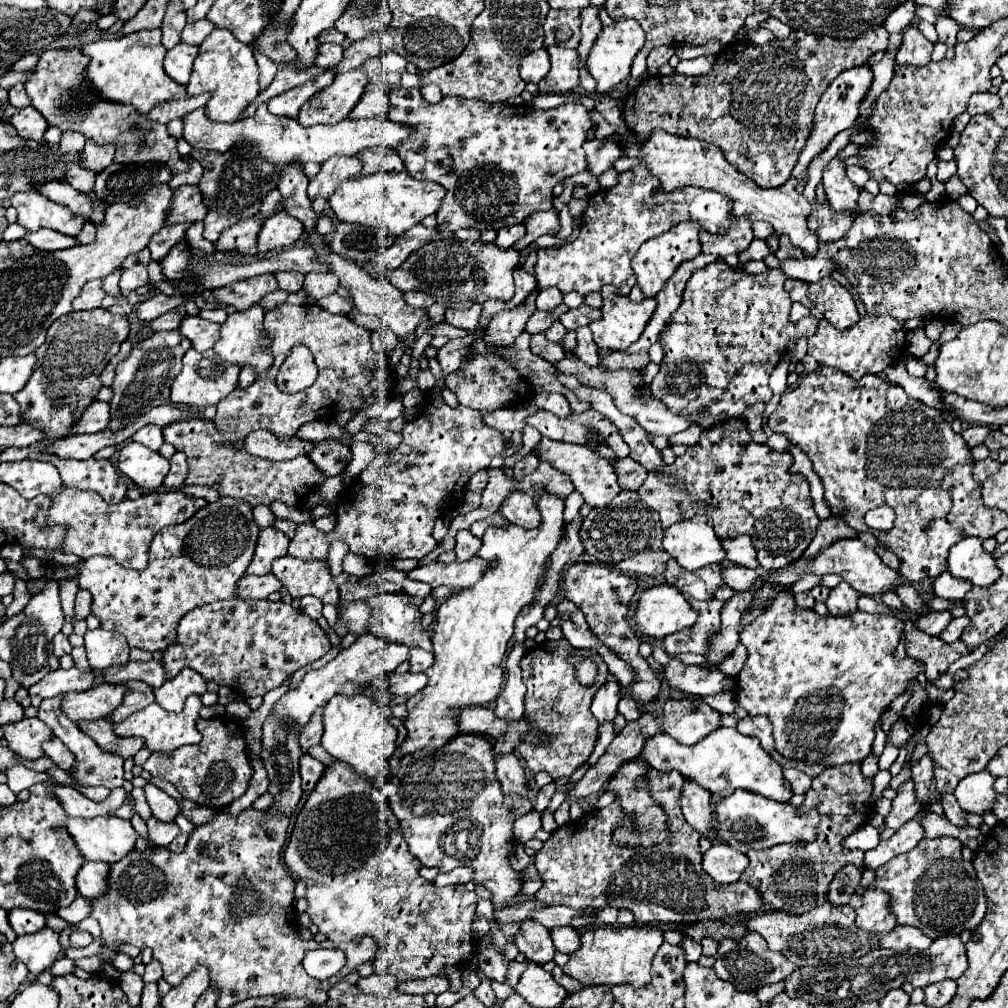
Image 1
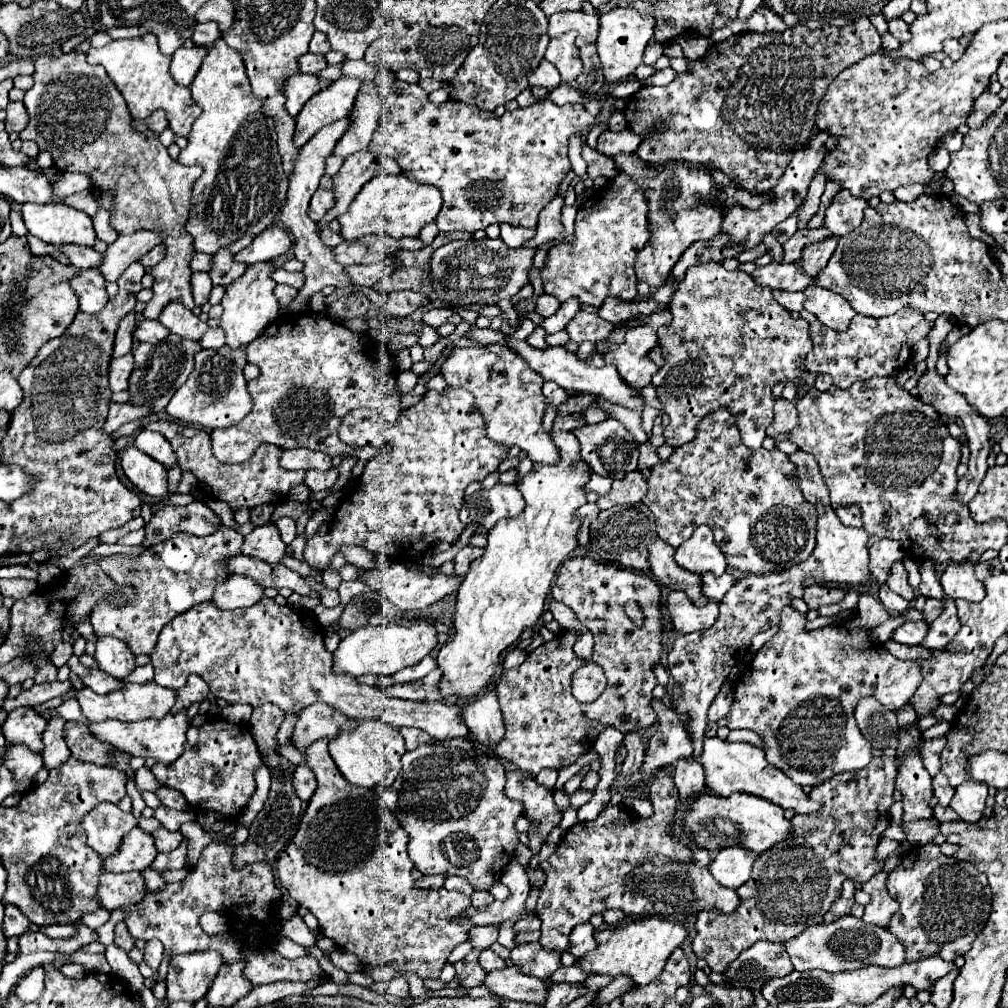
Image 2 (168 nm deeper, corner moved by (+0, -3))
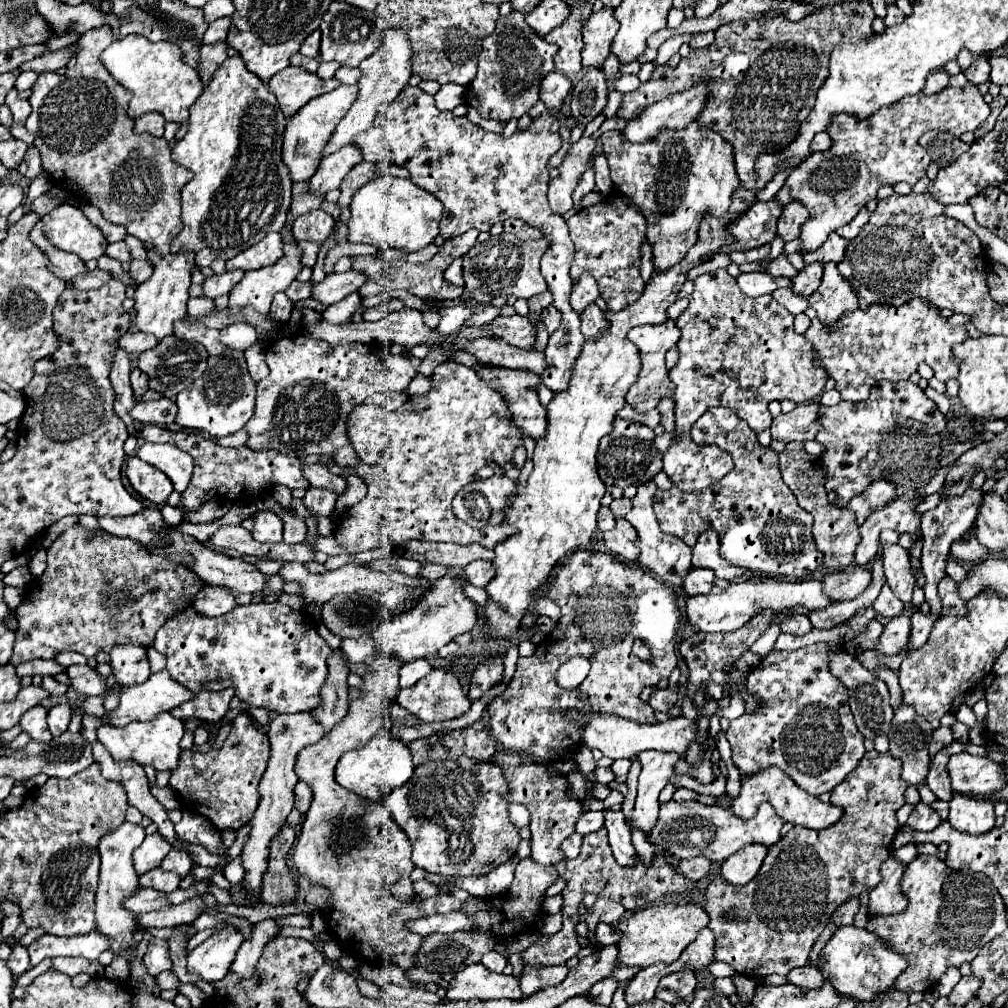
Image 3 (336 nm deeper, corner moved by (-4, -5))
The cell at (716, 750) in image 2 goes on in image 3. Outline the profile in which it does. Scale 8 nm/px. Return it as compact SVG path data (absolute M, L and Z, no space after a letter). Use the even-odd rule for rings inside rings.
M770 767L768 771L762 771L760 775L752 775L752 779L742 779L742 789L740 789L740 795L732 801L732 811L742 819L752 819L760 803L770 803L776 815L782 817L784 823L792 823L796 827L806 827L814 831L820 831L838 823L844 813L842 807L822 803L818 797L808 795L804 789L796 787L796 783L792 783L792 779L788 779L788 775L784 775L784 771L776 767Z

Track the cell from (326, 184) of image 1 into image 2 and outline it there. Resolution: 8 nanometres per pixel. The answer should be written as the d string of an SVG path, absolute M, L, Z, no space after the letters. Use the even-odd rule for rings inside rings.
M318 187L316 193L312 195L310 199L310 217L314 221L320 221L326 211L330 211L332 207L336 205L336 195L334 195L334 189L326 189L326 187Z

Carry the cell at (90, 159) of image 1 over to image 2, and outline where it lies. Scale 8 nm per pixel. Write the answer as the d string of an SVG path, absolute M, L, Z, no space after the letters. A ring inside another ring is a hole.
M64 173L62 179L58 183L54 183L54 189L58 193L58 197L66 197L78 191L86 191L92 187L92 177L84 175L84 173Z

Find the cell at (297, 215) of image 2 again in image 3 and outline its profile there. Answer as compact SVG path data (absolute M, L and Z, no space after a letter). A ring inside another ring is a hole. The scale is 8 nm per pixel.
M386 29L384 37L382 37L382 45L376 49L374 55L370 55L368 59L364 59L358 69L362 71L360 79L358 79L358 87L360 87L360 93L358 93L358 99L356 103L350 107L350 111L346 113L346 117L338 123L332 139L328 141L328 147L324 149L324 155L332 153L332 151L338 151L340 147L348 145L352 137L356 137L358 133L366 131L372 121L374 121L374 115L378 111L380 105L388 105L392 103L398 93L404 89L404 85L408 85L408 79L412 75L412 47L410 47L410 39L408 39L408 33L404 29Z

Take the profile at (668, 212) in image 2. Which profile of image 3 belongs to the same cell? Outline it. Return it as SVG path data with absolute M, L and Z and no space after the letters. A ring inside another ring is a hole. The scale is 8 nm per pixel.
M696 121L688 123L684 129L664 129L648 143L626 141L622 139L622 131L606 131L600 135L600 141L604 145L602 153L608 159L610 177L616 191L628 197L646 219L646 239L654 249L654 267L658 271L664 271L676 261L684 259L692 243L696 243L696 231L704 211L712 211L712 215L724 215L732 203L732 191L740 187L732 145L722 139L722 135Z

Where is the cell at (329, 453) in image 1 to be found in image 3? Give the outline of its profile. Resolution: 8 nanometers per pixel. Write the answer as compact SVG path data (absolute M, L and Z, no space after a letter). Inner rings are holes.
M314 487L306 491L304 495L304 505L306 509L316 515L316 517L330 517L334 511L338 495L332 495L332 491L316 491Z

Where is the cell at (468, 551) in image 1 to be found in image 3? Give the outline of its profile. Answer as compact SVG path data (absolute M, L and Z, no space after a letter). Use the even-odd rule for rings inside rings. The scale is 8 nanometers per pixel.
M472 561L472 563L468 563L464 567L464 575L466 575L468 583L472 583L474 587L482 587L484 589L492 581L496 571L494 571L490 561Z

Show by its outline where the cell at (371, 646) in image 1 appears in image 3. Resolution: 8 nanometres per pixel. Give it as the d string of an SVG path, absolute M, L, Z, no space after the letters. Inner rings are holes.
M446 573L444 577L436 579L424 591L424 595L420 597L420 601L412 609L400 613L392 621L380 625L372 633L376 649L380 649L380 651L392 651L404 663L408 663L408 661L414 661L414 659L428 659L428 657L436 655L440 647L444 647L446 643L450 643L456 635L470 633L472 627L478 621L478 611L476 611L478 605L464 595L464 585L456 581L458 577L464 577L464 575Z

